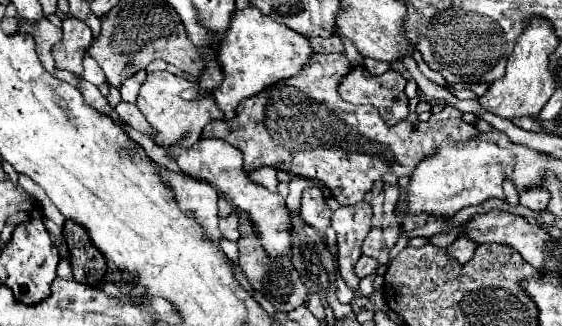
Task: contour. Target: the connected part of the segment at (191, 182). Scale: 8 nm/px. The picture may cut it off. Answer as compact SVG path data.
M155 164L155 168L159 168L167 176L167 180L171 180L171 186L175 188L179 206L195 212L195 216L199 216L199 224L203 224L203 228L207 228L207 236L211 236L211 242L215 246L219 246L221 232L217 226L219 224L219 212L217 212L219 194L217 194L217 190L211 184L201 182L197 178L169 172L157 164Z

